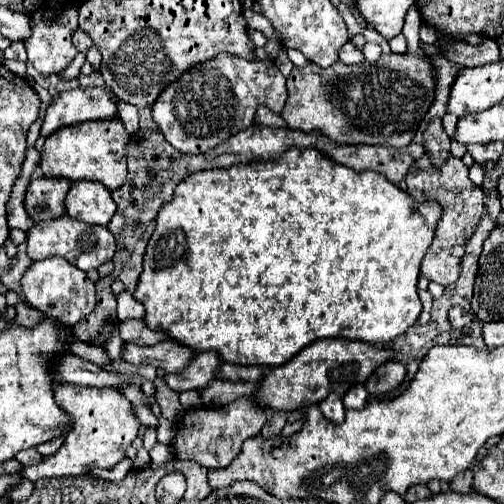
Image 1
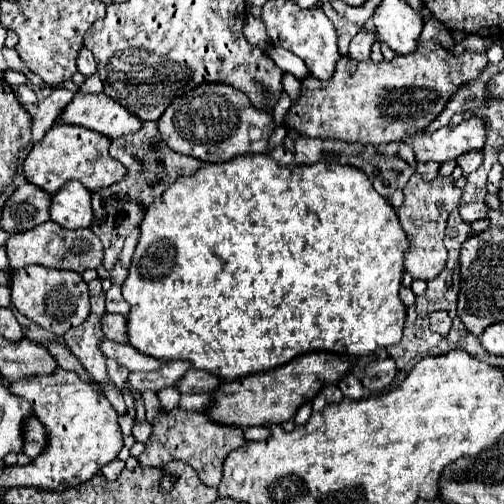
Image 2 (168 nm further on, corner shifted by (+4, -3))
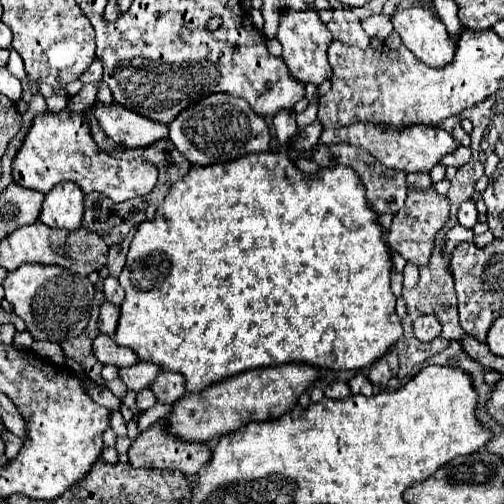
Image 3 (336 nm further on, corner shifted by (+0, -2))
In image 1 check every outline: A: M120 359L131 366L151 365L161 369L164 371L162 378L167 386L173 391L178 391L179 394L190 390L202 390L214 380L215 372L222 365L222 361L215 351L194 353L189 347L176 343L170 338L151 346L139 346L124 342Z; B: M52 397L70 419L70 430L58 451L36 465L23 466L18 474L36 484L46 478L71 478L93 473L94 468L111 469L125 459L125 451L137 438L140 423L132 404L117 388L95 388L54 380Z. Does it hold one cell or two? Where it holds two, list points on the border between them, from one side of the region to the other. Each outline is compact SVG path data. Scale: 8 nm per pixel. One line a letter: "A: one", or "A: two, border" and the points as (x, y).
A: two, border (194, 353), (181, 370), (164, 374)
B: one

